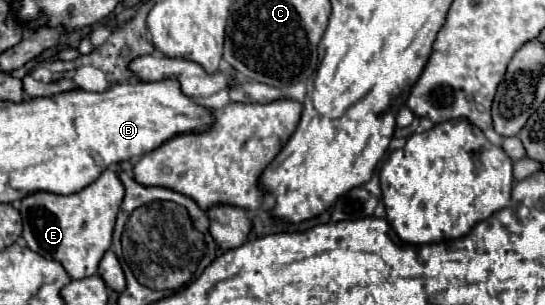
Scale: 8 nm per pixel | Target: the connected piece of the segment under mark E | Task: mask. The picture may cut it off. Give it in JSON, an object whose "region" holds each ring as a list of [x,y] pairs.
{"region":[[[105,169],[97,181],[73,195],[55,195],[47,191],[31,193],[17,205],[23,219],[23,239],[31,251],[45,259],[59,261],[71,279],[95,275],[103,253],[111,245],[115,217],[123,197],[125,189],[111,169]]]}

